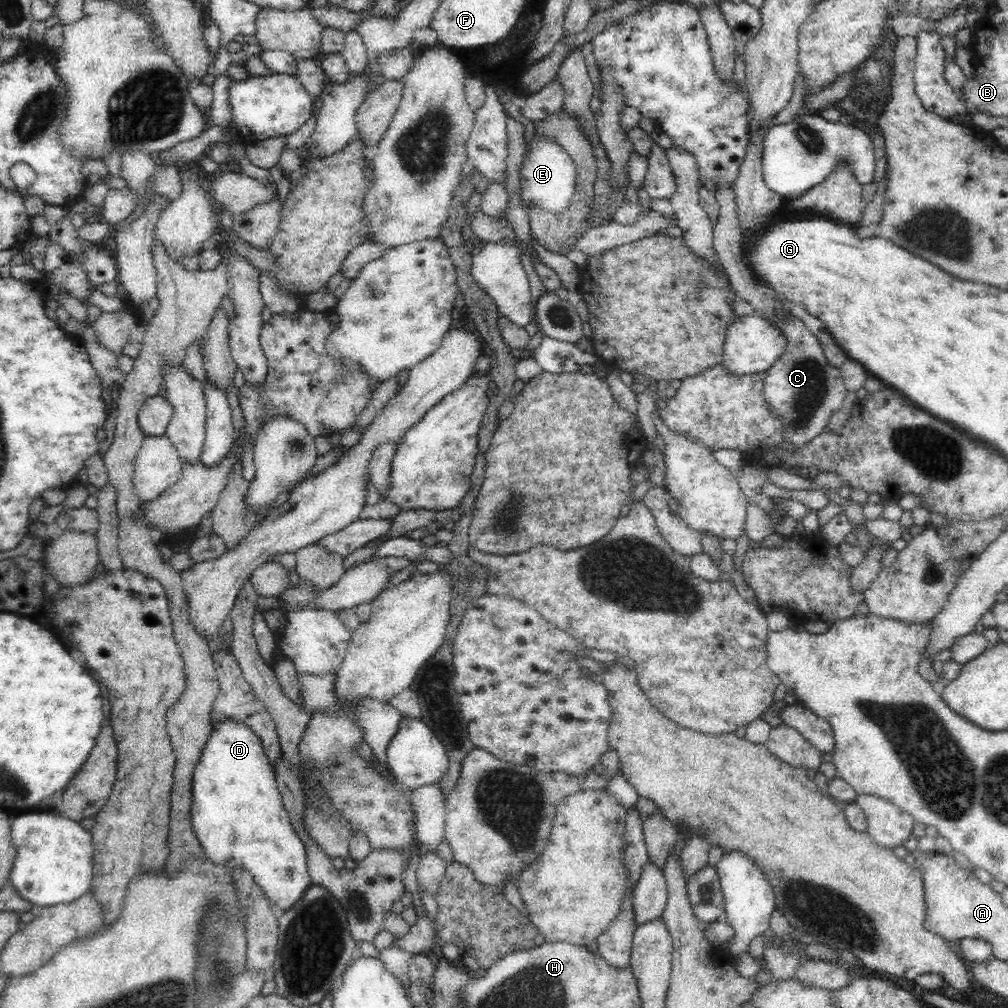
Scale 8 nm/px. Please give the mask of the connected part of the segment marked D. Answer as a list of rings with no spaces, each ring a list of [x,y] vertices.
[[[224,718],[224,720],[218,720],[218,724],[211,724],[210,736],[206,740],[206,746],[202,749],[200,754],[200,760],[194,766],[194,772],[192,772],[192,806],[191,806],[191,823],[193,824],[196,836],[204,849],[205,856],[208,856],[214,864],[222,864],[226,868],[236,868],[241,866],[252,874],[254,880],[258,883],[258,886],[263,891],[263,894],[268,899],[270,904],[274,903],[276,906],[282,908],[282,910],[290,909],[299,899],[302,899],[302,894],[306,891],[306,888],[311,885],[310,875],[306,868],[306,853],[304,853],[304,845],[302,845],[302,839],[296,835],[294,831],[290,815],[287,813],[285,806],[283,805],[283,796],[277,780],[275,777],[275,770],[273,764],[270,762],[269,756],[266,754],[263,747],[262,740],[259,736],[246,726],[240,720],[234,720],[233,718]]]

